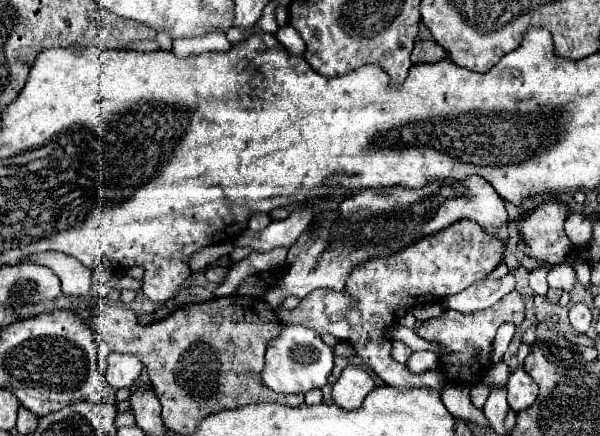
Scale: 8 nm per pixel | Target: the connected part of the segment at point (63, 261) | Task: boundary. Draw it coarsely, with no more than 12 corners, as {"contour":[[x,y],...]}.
{"contour":[[42,254],[36,264],[60,278],[62,292],[82,296],[92,270],[66,254]]}

